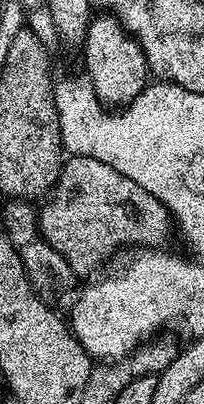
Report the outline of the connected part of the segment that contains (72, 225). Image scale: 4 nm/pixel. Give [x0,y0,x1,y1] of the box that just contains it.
[37,155,173,276]

